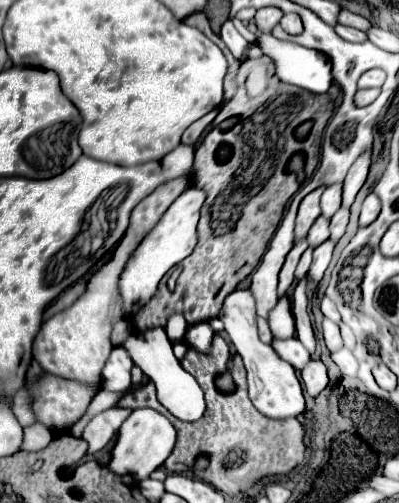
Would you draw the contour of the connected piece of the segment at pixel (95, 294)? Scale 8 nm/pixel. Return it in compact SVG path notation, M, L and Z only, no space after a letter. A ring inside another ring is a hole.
M177 177L163 185L159 185L153 193L149 193L131 213L131 225L125 233L125 237L115 247L111 259L99 267L93 277L87 283L85 293L65 311L53 315L47 319L41 327L41 331L35 337L33 345L33 357L41 363L41 367L57 377L79 381L85 385L101 387L101 371L113 351L111 345L111 329L115 321L123 321L123 299L119 293L119 277L131 257L131 253L139 247L141 239L157 225L157 219L163 217L163 213L169 209L169 205L191 185L189 177Z

